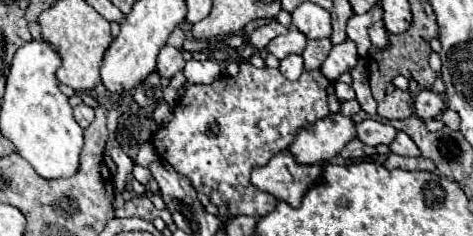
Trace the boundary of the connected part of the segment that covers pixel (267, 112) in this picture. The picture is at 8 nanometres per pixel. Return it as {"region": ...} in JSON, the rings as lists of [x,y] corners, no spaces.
{"region":[[[249,61],[239,63],[239,67],[241,69],[235,77],[223,75],[209,85],[187,87],[179,105],[173,109],[173,119],[155,133],[153,145],[159,157],[173,165],[177,173],[185,175],[197,193],[205,193],[215,207],[227,205],[229,217],[253,215],[259,219],[275,209],[277,199],[265,191],[259,191],[251,183],[251,171],[267,165],[273,155],[283,153],[301,129],[307,129],[331,113],[327,107],[327,87],[331,83],[319,71],[303,71],[297,81],[289,81],[279,69],[257,69]]]}

